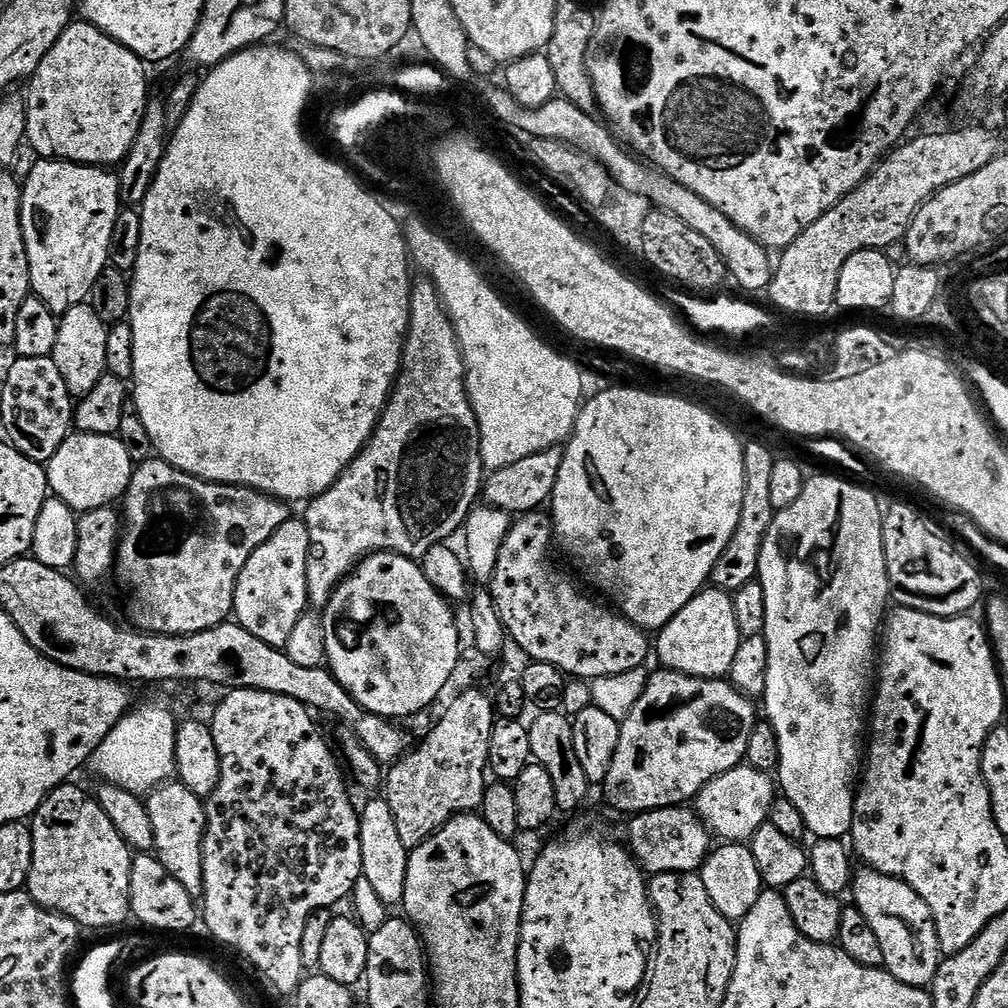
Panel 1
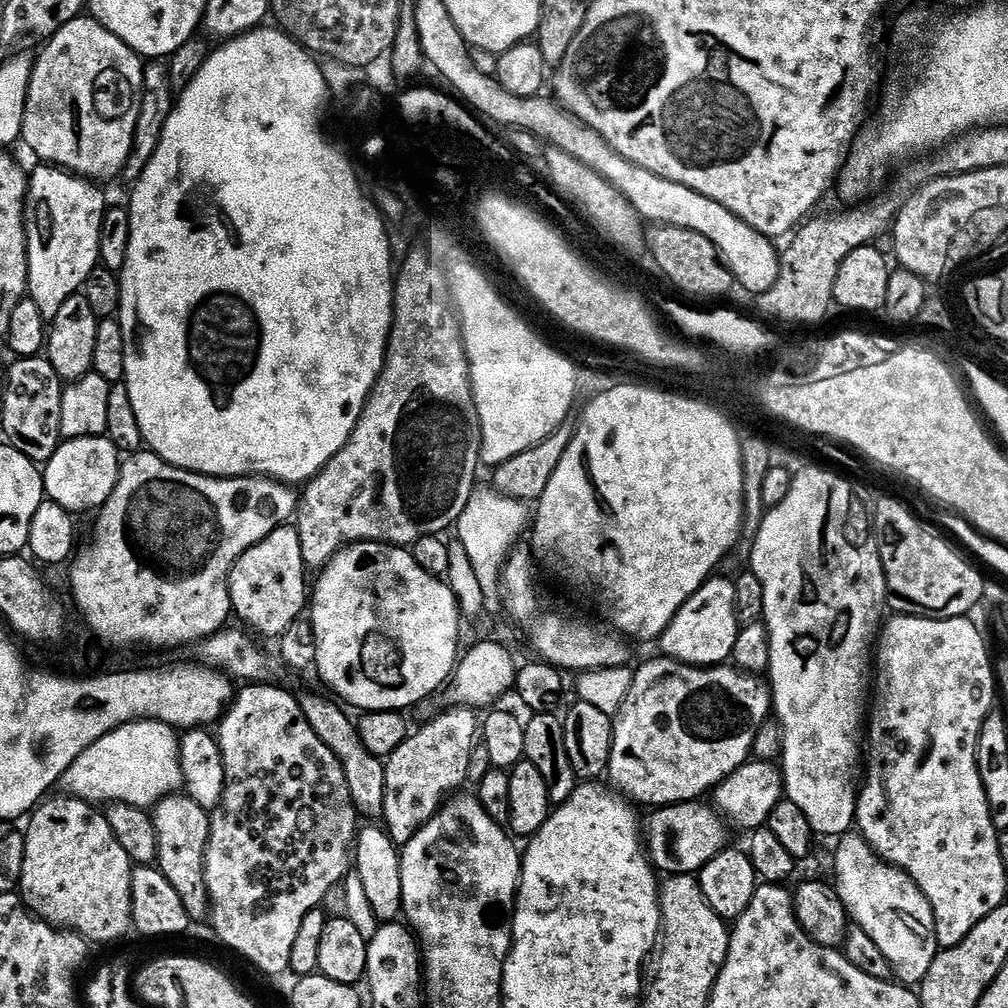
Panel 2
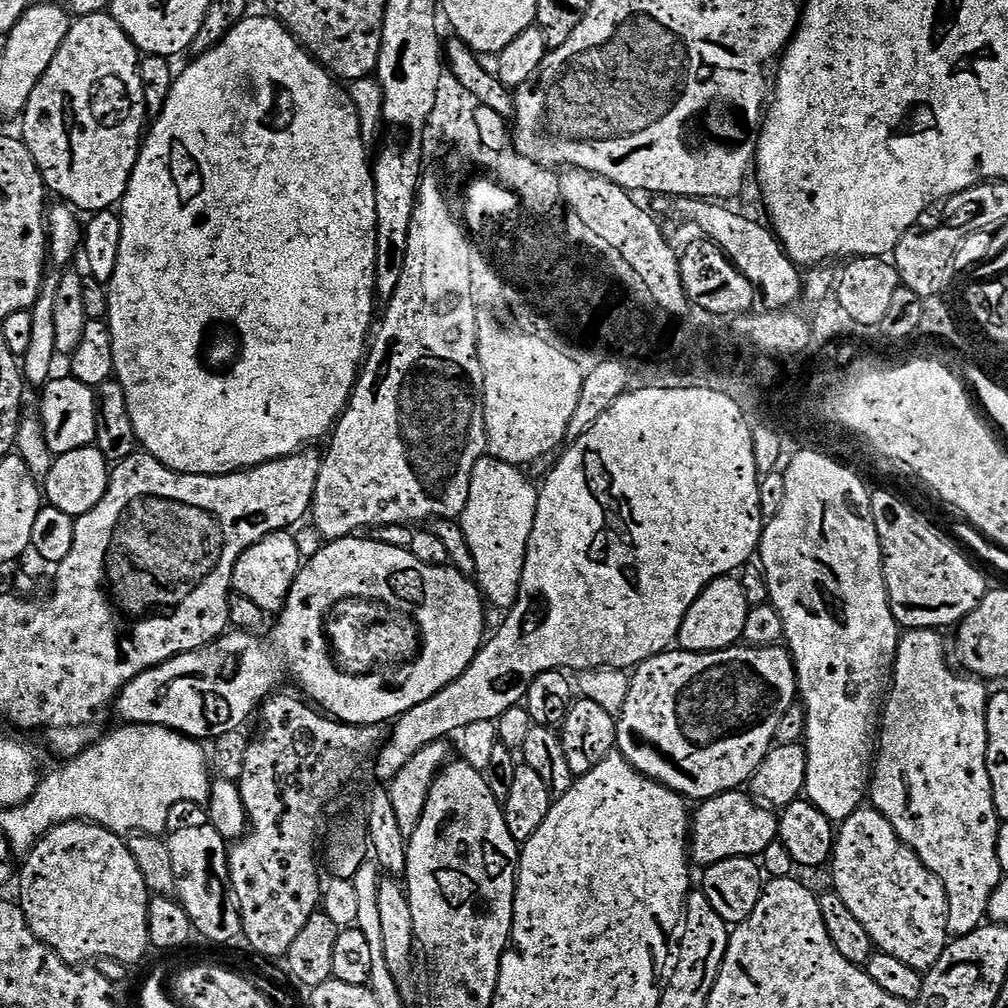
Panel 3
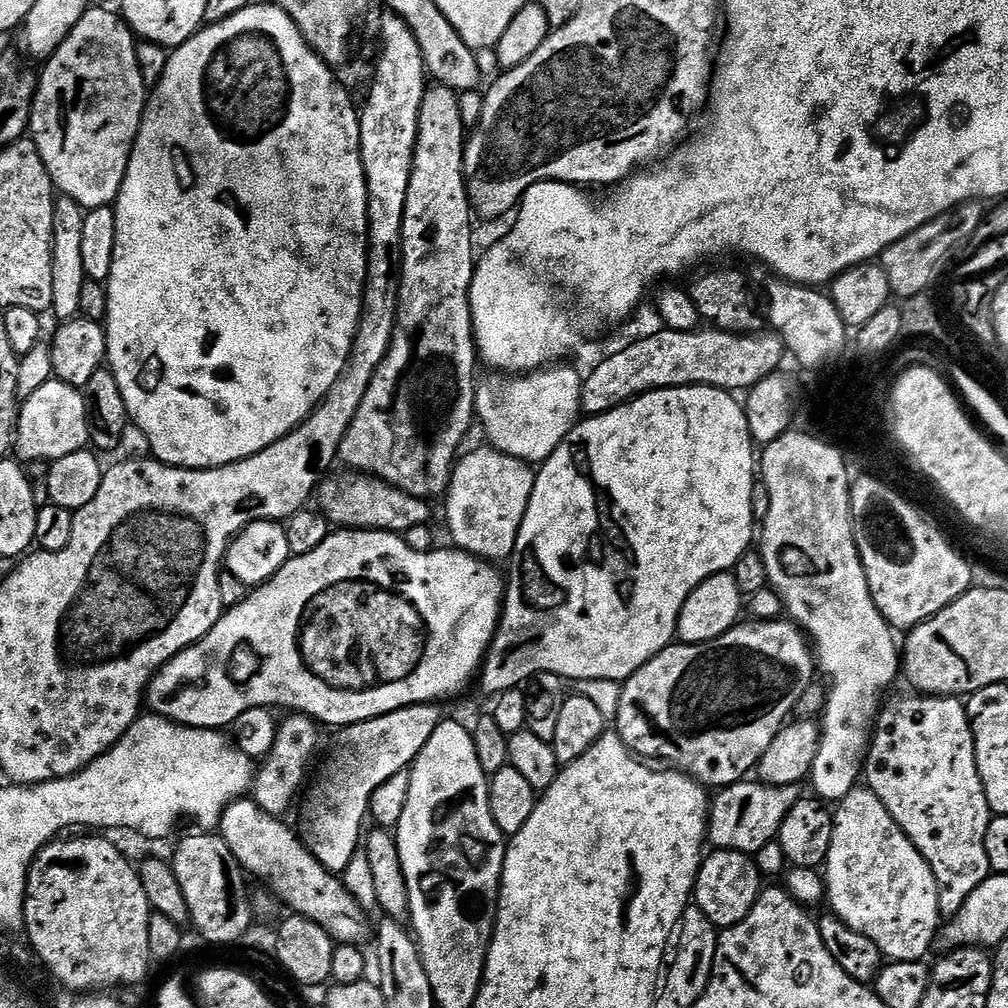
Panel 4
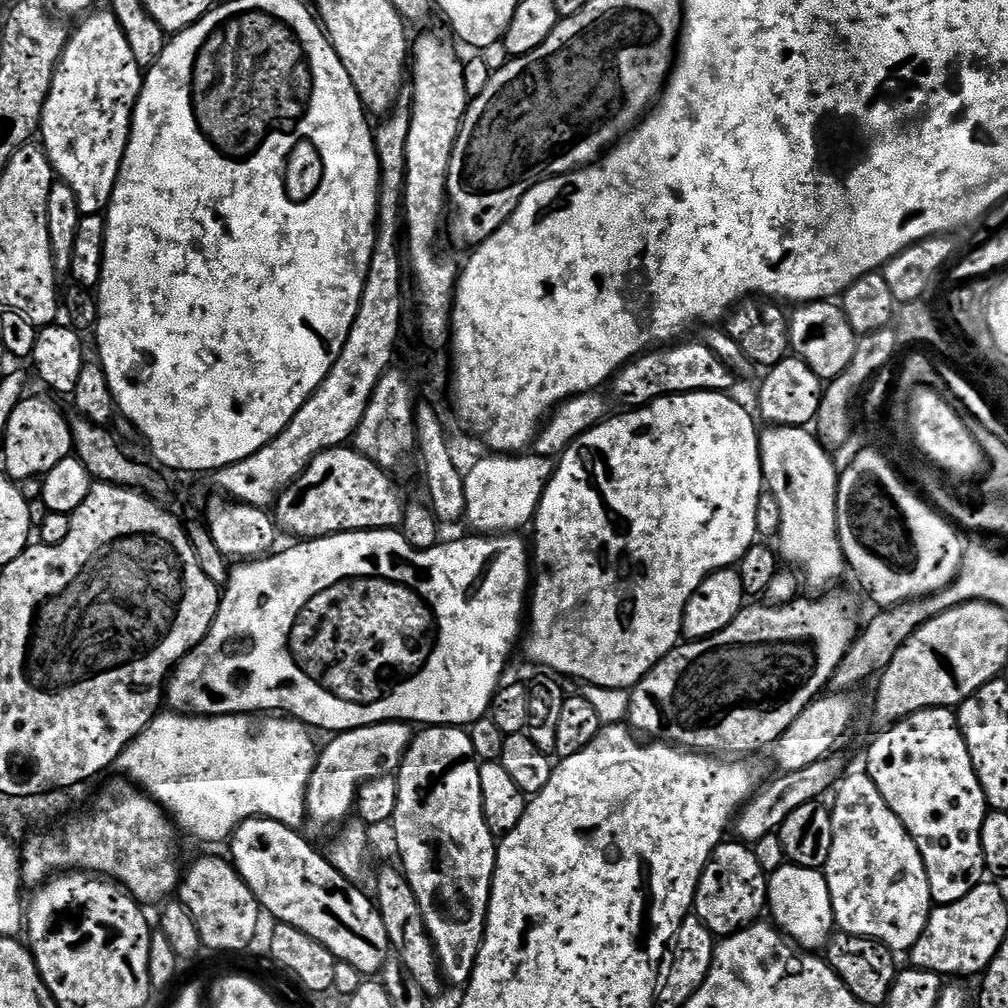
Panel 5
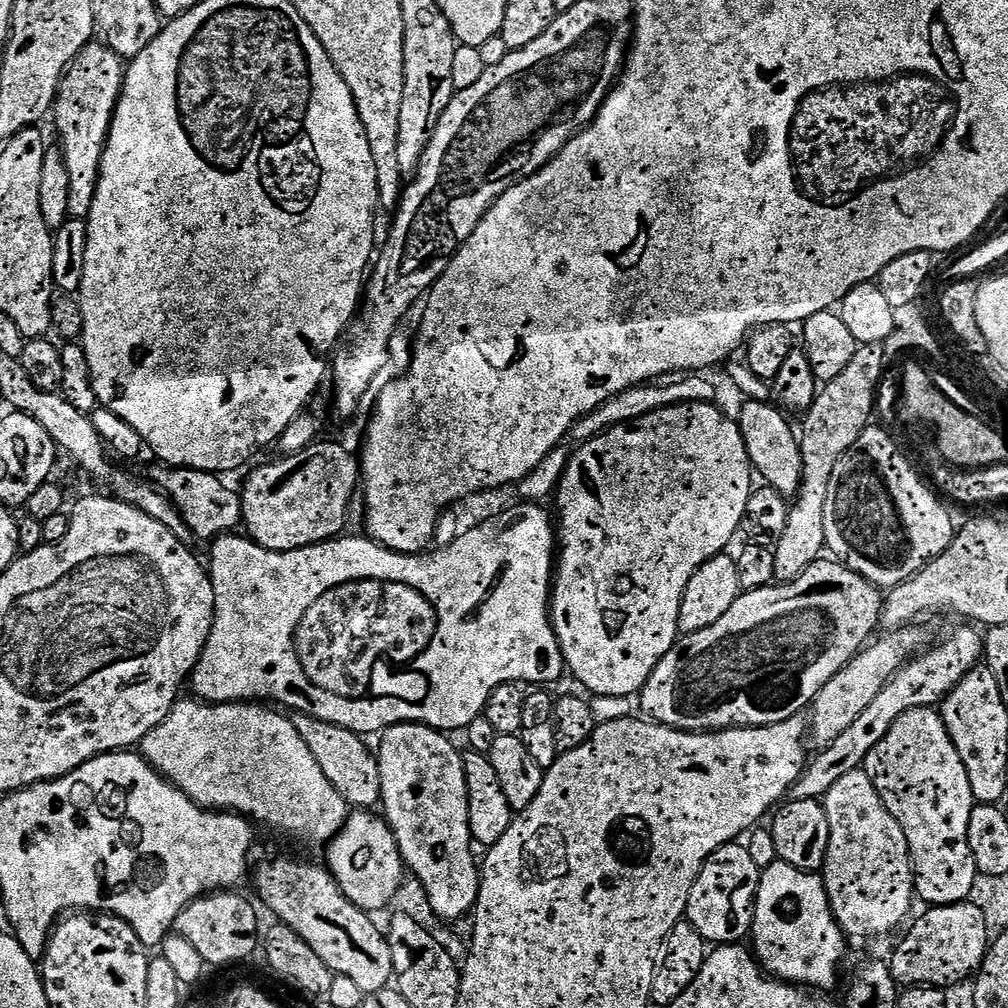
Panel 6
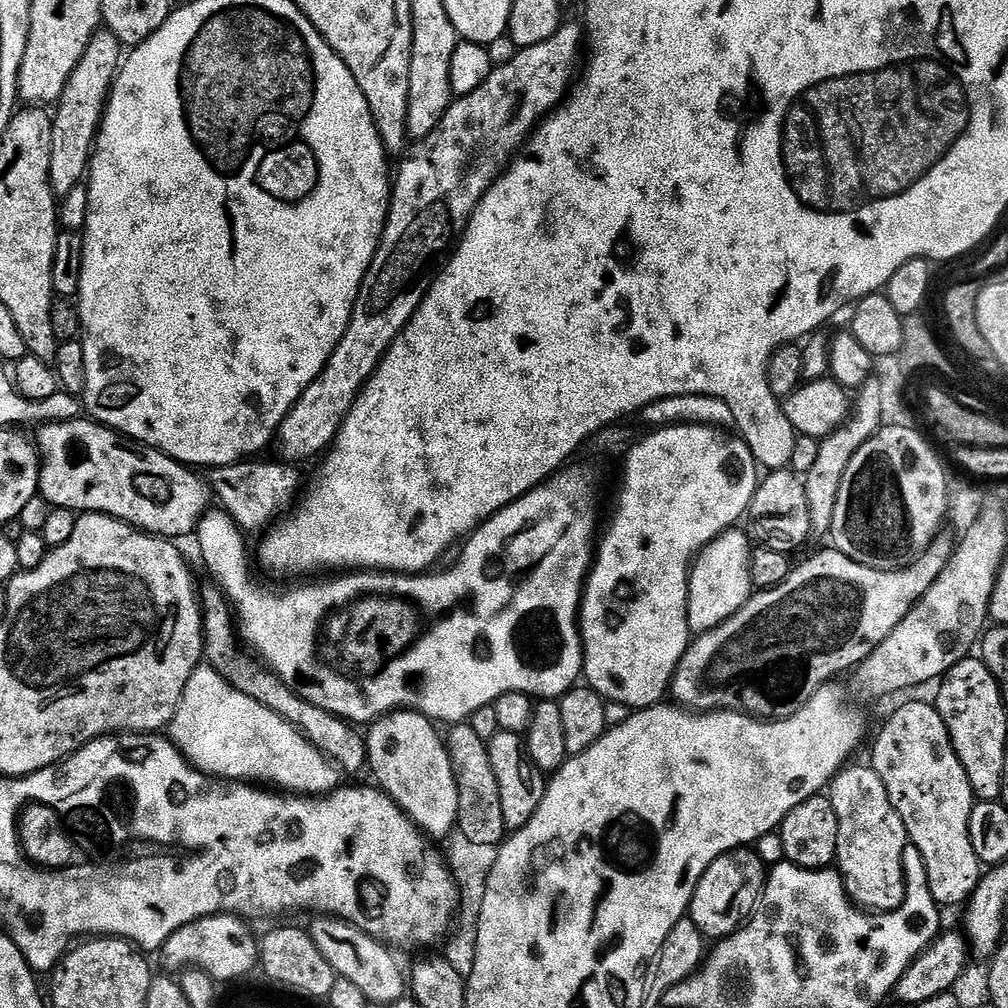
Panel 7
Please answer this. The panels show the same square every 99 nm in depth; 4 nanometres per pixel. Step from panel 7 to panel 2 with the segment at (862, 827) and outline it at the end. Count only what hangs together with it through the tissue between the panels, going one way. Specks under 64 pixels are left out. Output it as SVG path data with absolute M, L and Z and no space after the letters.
M860 834L839 837L836 848L836 893L842 898L851 923L874 938L874 946L892 963L892 975L905 986L923 984L938 951L936 915L922 890L900 868L880 859Z

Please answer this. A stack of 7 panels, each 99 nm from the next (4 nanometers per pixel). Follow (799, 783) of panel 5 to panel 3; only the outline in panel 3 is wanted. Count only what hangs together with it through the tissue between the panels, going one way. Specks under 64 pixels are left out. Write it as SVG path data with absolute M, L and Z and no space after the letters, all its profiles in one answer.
M747 791L723 792L703 801L690 820L688 854L693 865L717 864L726 858L763 857L766 846L777 843L780 822L771 807L757 802Z

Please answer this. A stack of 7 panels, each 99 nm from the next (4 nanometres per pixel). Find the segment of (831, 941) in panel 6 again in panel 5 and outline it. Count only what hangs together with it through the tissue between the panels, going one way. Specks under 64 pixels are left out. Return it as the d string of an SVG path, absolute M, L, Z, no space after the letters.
M786 862L768 876L768 903L766 912L793 944L804 950L820 950L834 935L830 890L823 871L818 868L803 868Z

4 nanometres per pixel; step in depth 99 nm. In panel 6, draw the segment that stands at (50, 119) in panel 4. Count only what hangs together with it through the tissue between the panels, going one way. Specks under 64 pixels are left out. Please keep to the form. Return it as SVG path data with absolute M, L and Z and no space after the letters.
M93 42L77 54L60 81L54 117L56 116L56 128L60 131L60 140L64 143L62 154L72 182L68 210L73 217L87 217L88 211L92 209L109 132L120 101L120 92L124 89L125 71L125 61L113 48L104 42Z

